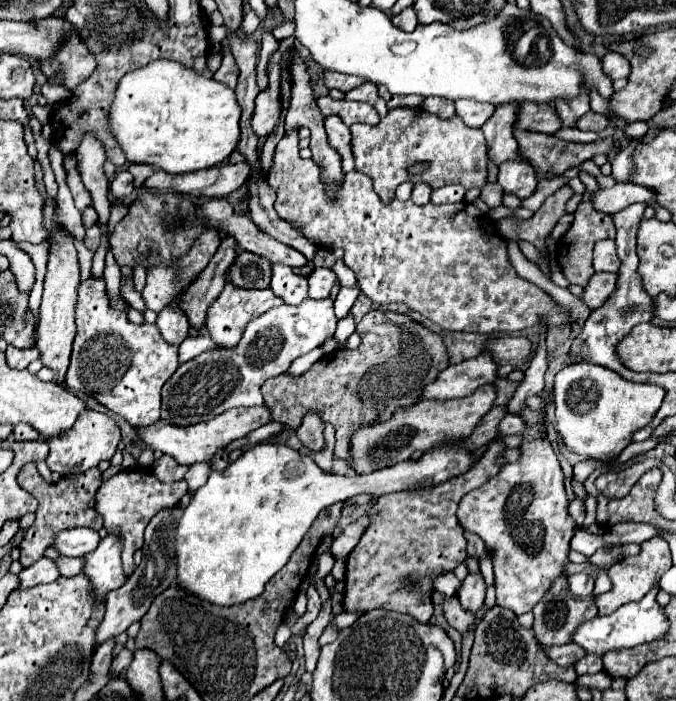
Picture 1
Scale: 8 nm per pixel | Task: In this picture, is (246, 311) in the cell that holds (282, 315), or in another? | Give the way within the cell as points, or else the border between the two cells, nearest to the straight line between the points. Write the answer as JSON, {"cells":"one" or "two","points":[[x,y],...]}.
{"cells":"two","points":[[218,347],[234,348],[241,341],[249,322],[258,318],[261,314],[272,310],[277,304],[284,303]]}

